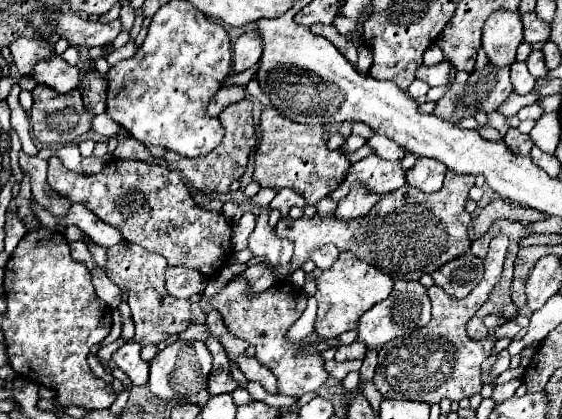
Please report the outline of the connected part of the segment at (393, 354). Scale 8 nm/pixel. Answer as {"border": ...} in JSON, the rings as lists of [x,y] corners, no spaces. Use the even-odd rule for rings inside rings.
{"border":[[[497,234],[491,240],[489,252],[483,258],[483,268],[485,268],[483,280],[465,298],[461,300],[451,298],[441,286],[433,284],[429,288],[429,298],[433,302],[433,318],[431,318],[433,322],[429,322],[421,330],[415,330],[409,336],[401,336],[401,338],[395,338],[393,342],[387,342],[379,350],[379,364],[377,364],[373,382],[383,398],[421,400],[421,402],[441,402],[443,398],[449,398],[453,402],[459,402],[463,398],[471,398],[473,394],[481,392],[481,386],[483,386],[479,378],[481,362],[491,354],[499,338],[513,339],[521,330],[517,323],[510,321],[483,340],[471,340],[465,332],[467,322],[487,300],[489,292],[493,290],[493,284],[501,278],[501,266],[505,260],[507,244],[509,244],[509,238],[505,238],[505,234]],[[441,350],[445,350],[447,354],[441,354]]]}

